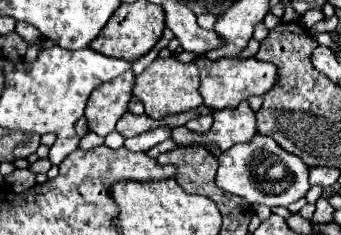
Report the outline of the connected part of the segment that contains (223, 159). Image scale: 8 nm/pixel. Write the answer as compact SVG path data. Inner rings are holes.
M256 134L250 142L236 144L230 150L224 150L220 154L218 162L220 162L220 166L216 172L216 184L230 194L246 198L250 204L288 206L288 204L304 198L306 192L310 190L308 166L304 166L304 162L300 162L300 158L296 158L294 154L280 150L280 146L276 146L276 142L272 138L262 136L262 134ZM274 160L284 166L284 172L278 178L268 176L268 166L276 164Z

